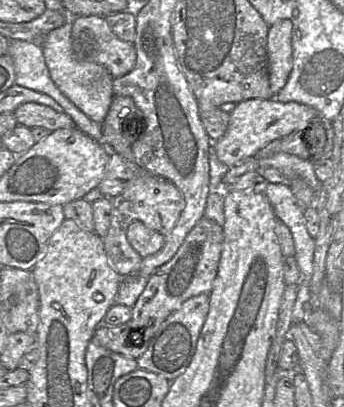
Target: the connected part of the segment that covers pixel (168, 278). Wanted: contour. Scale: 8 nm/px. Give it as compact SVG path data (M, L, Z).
M203 216L187 234L174 256L149 276L143 292L132 307L132 316L126 322L130 331L140 333L140 343L147 343L161 323L187 299L202 293L209 294L217 274L222 243L222 226Z

